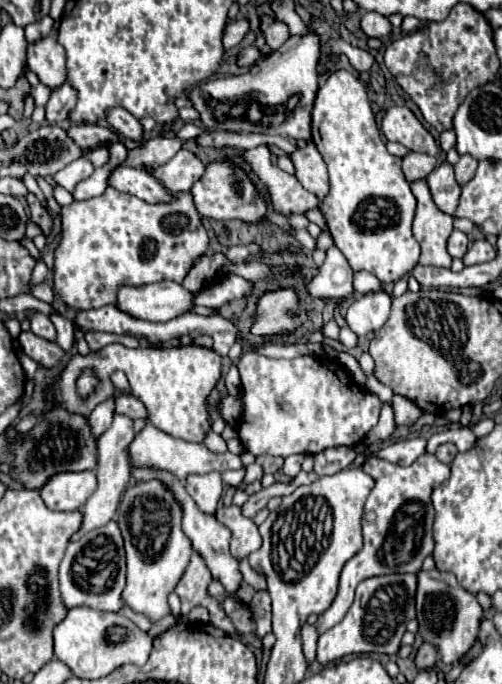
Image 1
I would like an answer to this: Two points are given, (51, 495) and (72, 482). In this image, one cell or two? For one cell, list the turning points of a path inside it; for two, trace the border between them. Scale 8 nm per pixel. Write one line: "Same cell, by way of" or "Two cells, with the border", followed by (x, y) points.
Same cell, by way of (62, 485)

